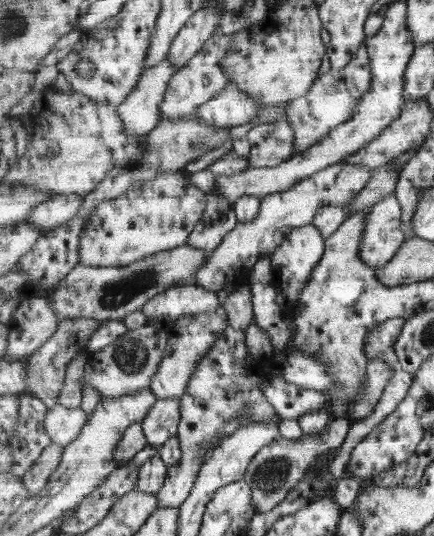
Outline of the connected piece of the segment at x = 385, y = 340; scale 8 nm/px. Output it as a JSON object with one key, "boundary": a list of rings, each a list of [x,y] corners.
{"boundary":[[[392,318],[372,330],[366,336],[365,352],[368,358],[388,363],[394,372],[400,368],[401,363],[396,353],[396,342],[400,338],[407,321],[407,319]]]}

